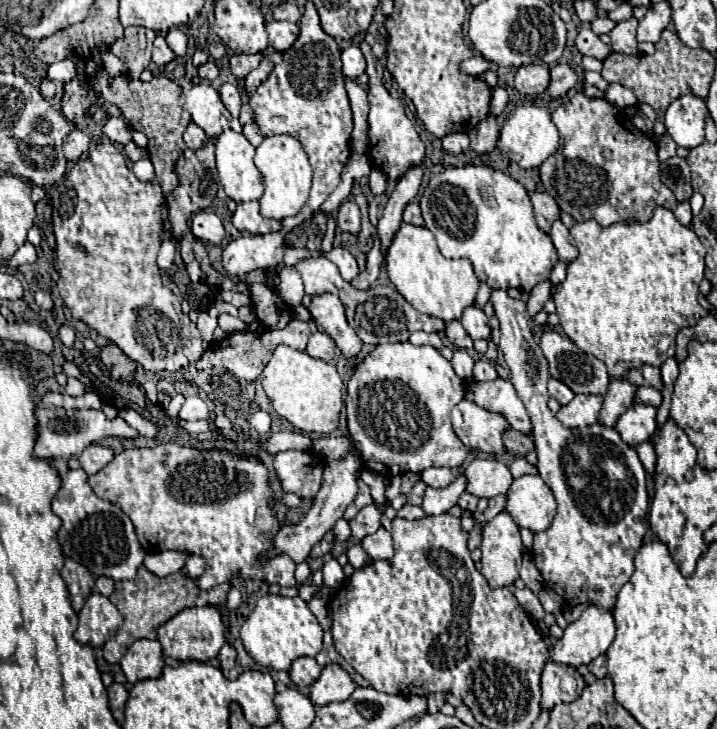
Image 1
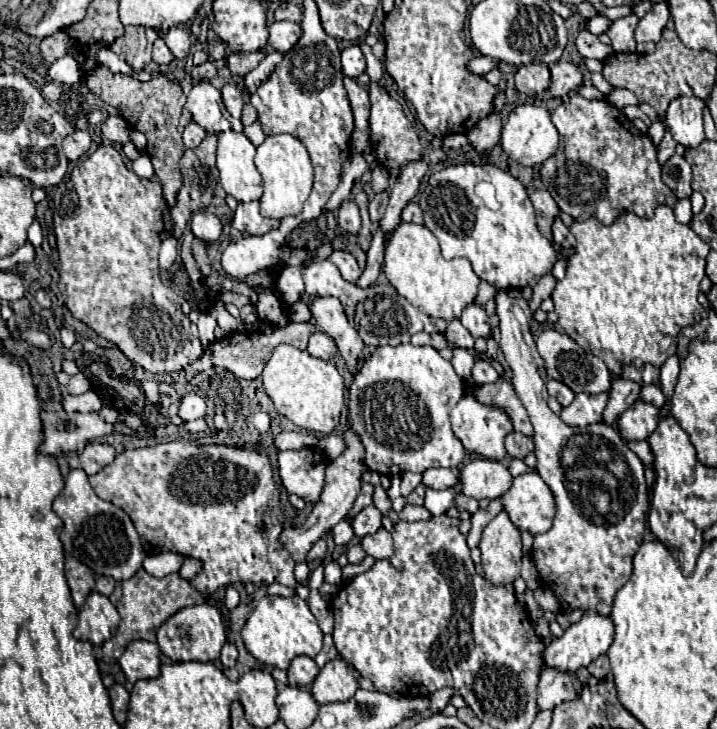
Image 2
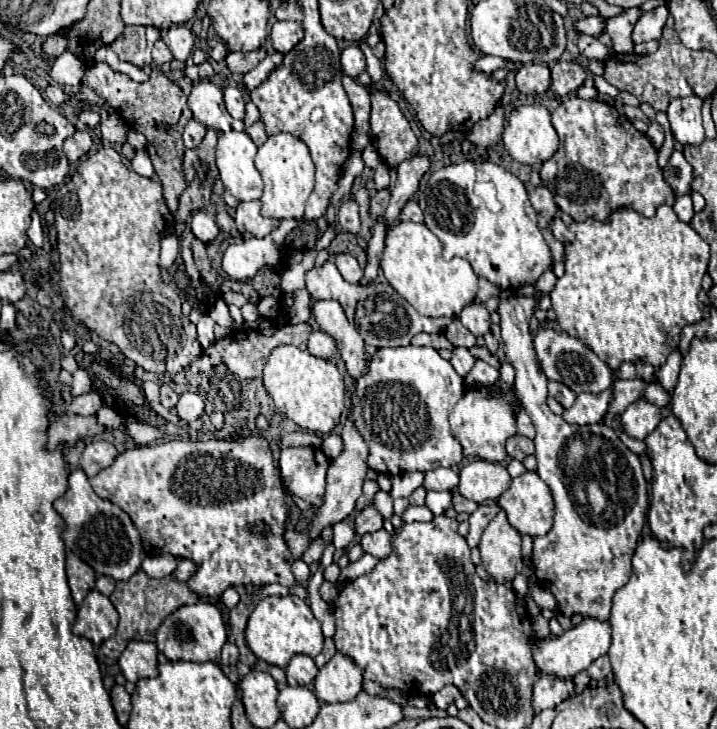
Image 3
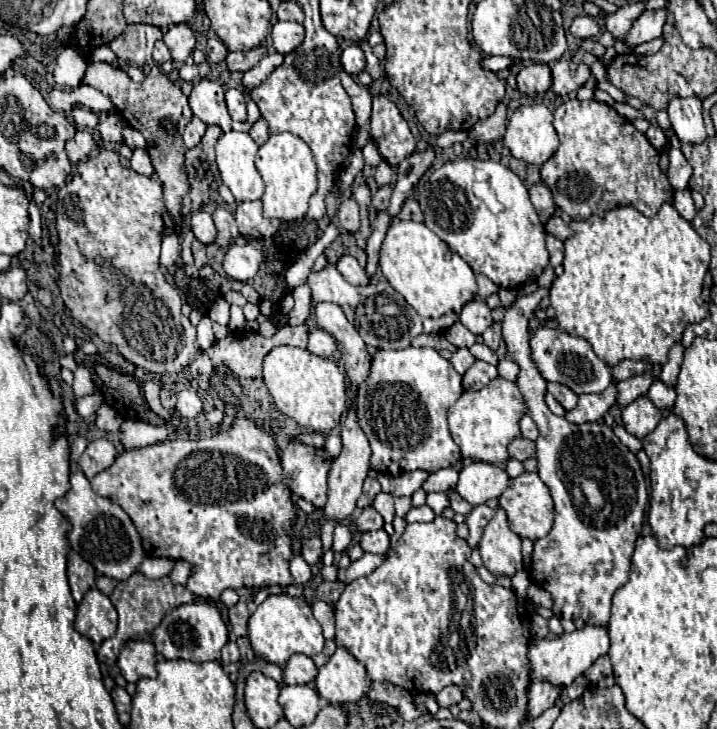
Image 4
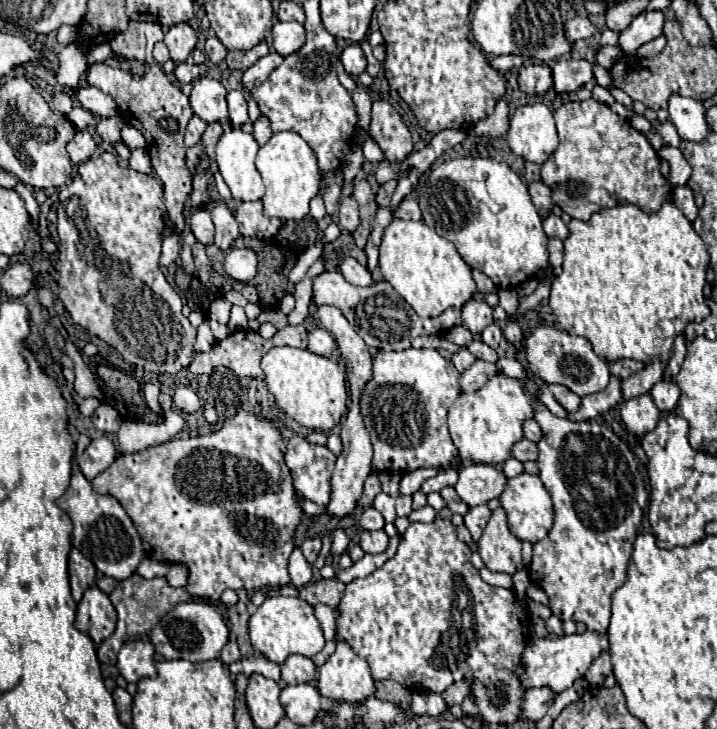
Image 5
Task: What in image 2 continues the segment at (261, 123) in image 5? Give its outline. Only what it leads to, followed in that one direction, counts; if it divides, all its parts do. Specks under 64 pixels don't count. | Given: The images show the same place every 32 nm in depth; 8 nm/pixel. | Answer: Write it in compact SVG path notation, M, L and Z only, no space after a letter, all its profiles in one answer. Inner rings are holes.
M254 122L254 124L250 124L250 126L244 126L244 134L246 134L246 138L248 138L254 146L260 146L260 144L264 142L264 138L266 138L258 122Z

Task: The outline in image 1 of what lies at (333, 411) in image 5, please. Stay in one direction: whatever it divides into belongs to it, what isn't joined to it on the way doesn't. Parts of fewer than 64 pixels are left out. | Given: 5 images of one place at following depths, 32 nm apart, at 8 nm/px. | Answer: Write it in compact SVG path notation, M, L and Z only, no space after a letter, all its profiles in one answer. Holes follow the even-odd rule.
M282 344L274 350L268 366L262 372L262 386L272 402L272 408L282 418L286 418L294 426L294 430L312 436L326 436L336 430L338 416L344 406L344 382L332 364L310 358L306 352Z

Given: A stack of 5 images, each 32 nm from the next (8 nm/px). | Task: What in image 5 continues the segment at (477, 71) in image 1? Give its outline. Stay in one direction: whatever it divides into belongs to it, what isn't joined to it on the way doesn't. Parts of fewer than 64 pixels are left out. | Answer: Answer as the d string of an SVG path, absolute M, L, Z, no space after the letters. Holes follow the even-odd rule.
M496 56L496 58L488 60L488 64L496 70L510 70L510 68L522 66L524 62L526 62L526 58L522 58L522 56Z

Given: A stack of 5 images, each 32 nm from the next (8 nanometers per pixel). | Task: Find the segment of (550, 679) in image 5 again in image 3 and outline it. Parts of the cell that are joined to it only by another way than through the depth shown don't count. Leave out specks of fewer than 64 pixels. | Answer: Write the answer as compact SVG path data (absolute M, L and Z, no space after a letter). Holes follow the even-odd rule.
M586 616L578 626L572 626L560 638L538 640L534 650L534 660L536 660L538 672L548 672L560 678L574 678L580 670L586 670L598 656L604 656L610 648L610 642L612 642L610 622Z

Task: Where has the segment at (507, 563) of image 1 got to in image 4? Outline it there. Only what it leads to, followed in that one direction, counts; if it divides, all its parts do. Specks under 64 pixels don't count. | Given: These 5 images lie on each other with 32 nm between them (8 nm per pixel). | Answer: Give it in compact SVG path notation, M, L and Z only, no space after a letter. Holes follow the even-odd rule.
M498 508L496 516L484 528L482 540L478 544L484 566L494 576L514 576L524 569L521 546L522 539L508 526L506 512Z

